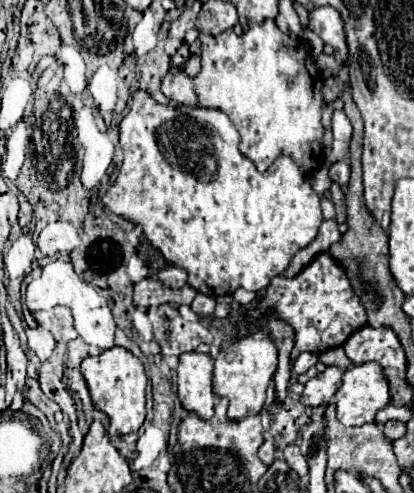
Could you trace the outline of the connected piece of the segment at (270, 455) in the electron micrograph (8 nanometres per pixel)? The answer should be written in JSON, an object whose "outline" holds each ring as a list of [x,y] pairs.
{"outline":[[[272,438],[264,440],[264,444],[262,444],[260,450],[258,450],[258,456],[260,456],[260,460],[262,460],[264,464],[272,464],[272,462],[274,462],[276,450],[274,450],[274,440],[272,440]]]}

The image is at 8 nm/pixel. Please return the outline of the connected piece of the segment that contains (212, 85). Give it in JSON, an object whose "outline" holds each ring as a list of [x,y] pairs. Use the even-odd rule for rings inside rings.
{"outline":[[[264,20],[262,24],[252,24],[242,36],[236,36],[234,30],[226,30],[218,36],[200,34],[202,42],[202,70],[196,76],[188,76],[182,68],[170,68],[162,78],[162,92],[184,106],[202,106],[218,108],[230,116],[232,124],[240,134],[240,152],[250,158],[260,172],[264,172],[280,154],[290,156],[300,170],[308,176],[324,162],[322,154],[322,136],[324,126],[320,122],[324,98],[322,98],[322,78],[312,60],[312,54],[300,40],[292,40],[288,34],[280,32],[274,20]]]}

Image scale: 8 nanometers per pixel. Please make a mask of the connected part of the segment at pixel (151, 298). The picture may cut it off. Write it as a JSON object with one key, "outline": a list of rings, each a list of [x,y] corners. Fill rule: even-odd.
{"outline":[[[144,278],[138,284],[134,284],[134,304],[142,308],[150,306],[160,306],[166,302],[176,302],[176,304],[192,304],[194,296],[198,292],[192,286],[184,286],[182,290],[172,290],[164,286],[162,282],[154,278]]]}

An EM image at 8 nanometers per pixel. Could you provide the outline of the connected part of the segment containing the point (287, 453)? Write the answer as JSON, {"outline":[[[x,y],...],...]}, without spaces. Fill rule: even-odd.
{"outline":[[[288,444],[288,448],[282,450],[282,456],[284,456],[286,464],[292,470],[296,470],[300,476],[308,474],[308,464],[306,464],[306,460],[304,460],[304,456],[302,456],[302,452],[300,452],[300,448],[296,444]]]}

